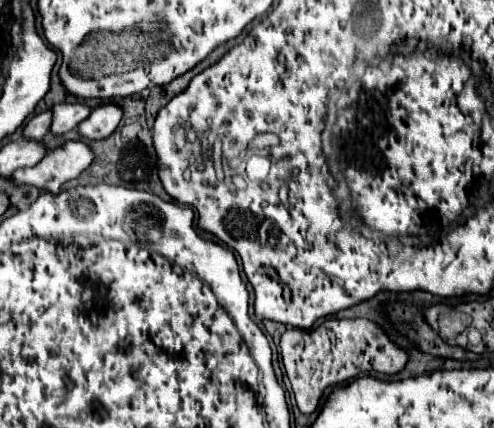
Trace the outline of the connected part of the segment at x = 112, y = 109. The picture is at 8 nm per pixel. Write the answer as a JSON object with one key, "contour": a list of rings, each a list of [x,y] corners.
{"contour":[[[107,101],[91,111],[91,115],[79,125],[79,133],[87,139],[105,139],[117,129],[121,119],[123,107],[113,101]]]}

